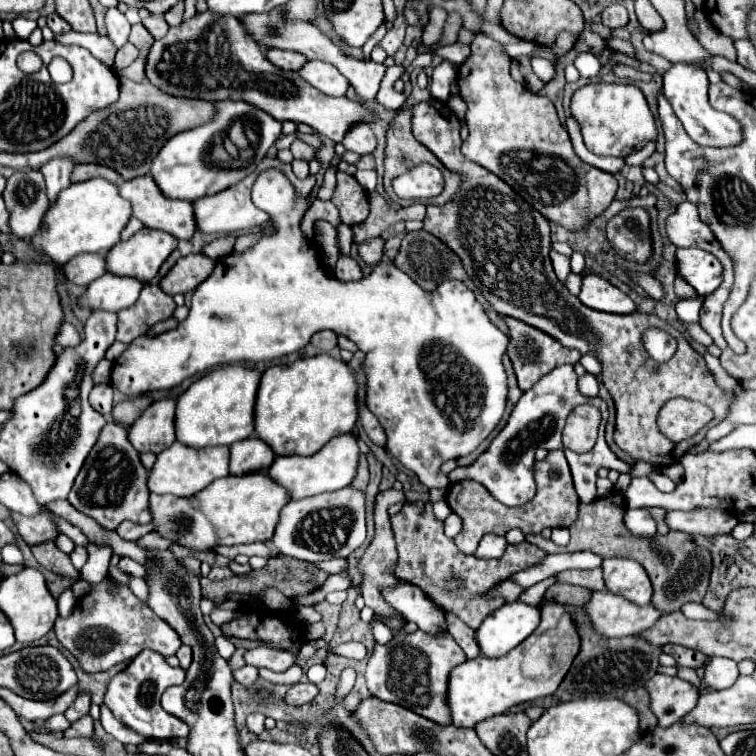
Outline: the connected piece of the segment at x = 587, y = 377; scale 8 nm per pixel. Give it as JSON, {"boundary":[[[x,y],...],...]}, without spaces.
{"boundary":[[[586,373],[578,378],[578,389],[586,397],[595,397],[599,391],[599,383],[596,377],[590,373]]]}

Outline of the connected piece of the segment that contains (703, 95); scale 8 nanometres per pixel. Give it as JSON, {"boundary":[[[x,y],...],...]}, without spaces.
{"boundary":[[[672,65],[672,69],[668,69],[664,73],[662,93],[668,99],[668,103],[672,105],[674,113],[678,115],[682,125],[686,127],[688,135],[696,143],[712,145],[712,147],[740,143],[740,139],[742,139],[740,123],[734,117],[712,109],[710,103],[708,103],[708,77],[706,77],[704,69],[696,69],[696,67],[690,67],[690,65]]]}

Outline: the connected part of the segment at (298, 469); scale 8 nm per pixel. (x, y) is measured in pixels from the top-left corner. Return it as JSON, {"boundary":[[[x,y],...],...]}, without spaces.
{"boundary":[[[346,433],[346,435],[330,439],[318,453],[314,453],[310,457],[300,457],[300,455],[276,457],[266,473],[272,481],[282,485],[290,493],[292,501],[298,501],[298,499],[312,497],[312,495],[318,495],[318,493],[348,487],[350,481],[356,475],[358,455],[360,455],[360,449],[356,445],[356,437],[352,433]]]}

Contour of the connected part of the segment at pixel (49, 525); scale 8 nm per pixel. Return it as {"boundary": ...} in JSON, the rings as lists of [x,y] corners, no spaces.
{"boundary":[[[46,508],[33,517],[12,512],[18,534],[30,547],[50,541],[50,539],[54,541],[58,537],[58,529],[50,513]]]}

